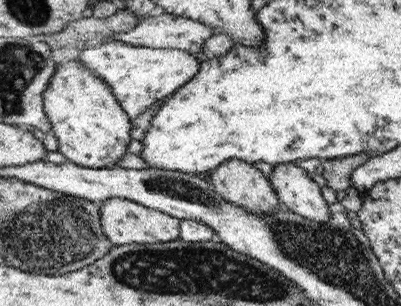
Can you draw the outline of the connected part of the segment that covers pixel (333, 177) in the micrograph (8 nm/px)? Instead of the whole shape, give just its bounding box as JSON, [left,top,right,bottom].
[323,153,370,191]

